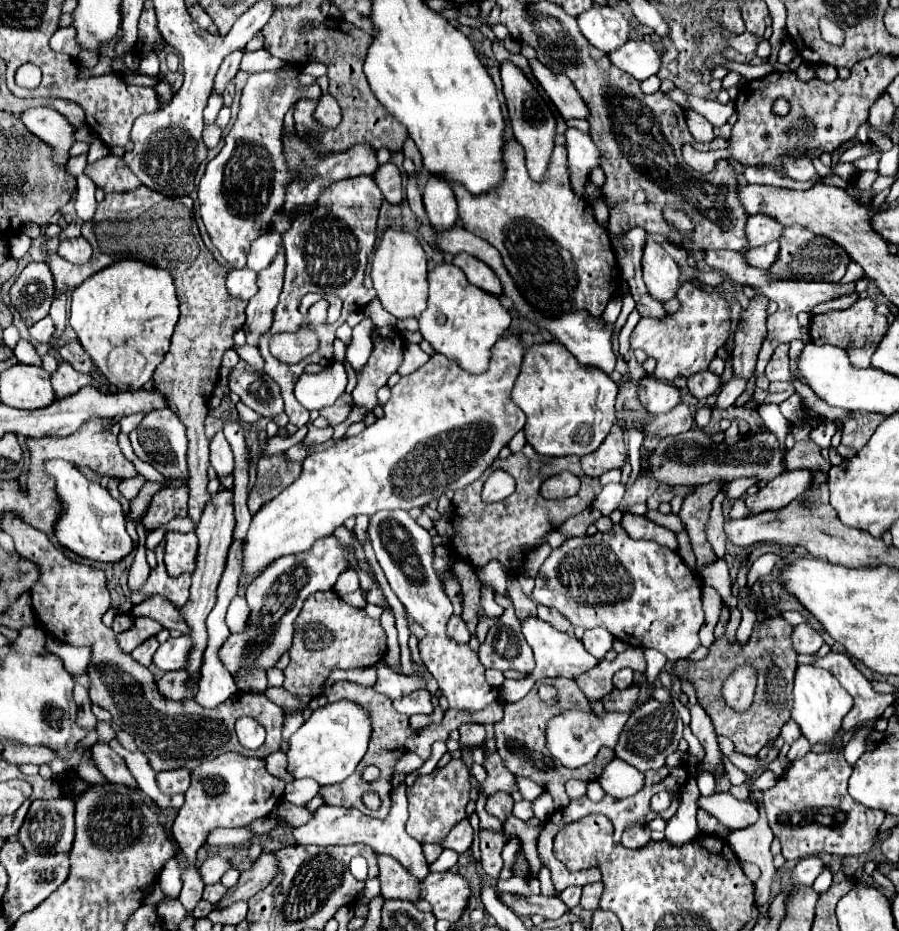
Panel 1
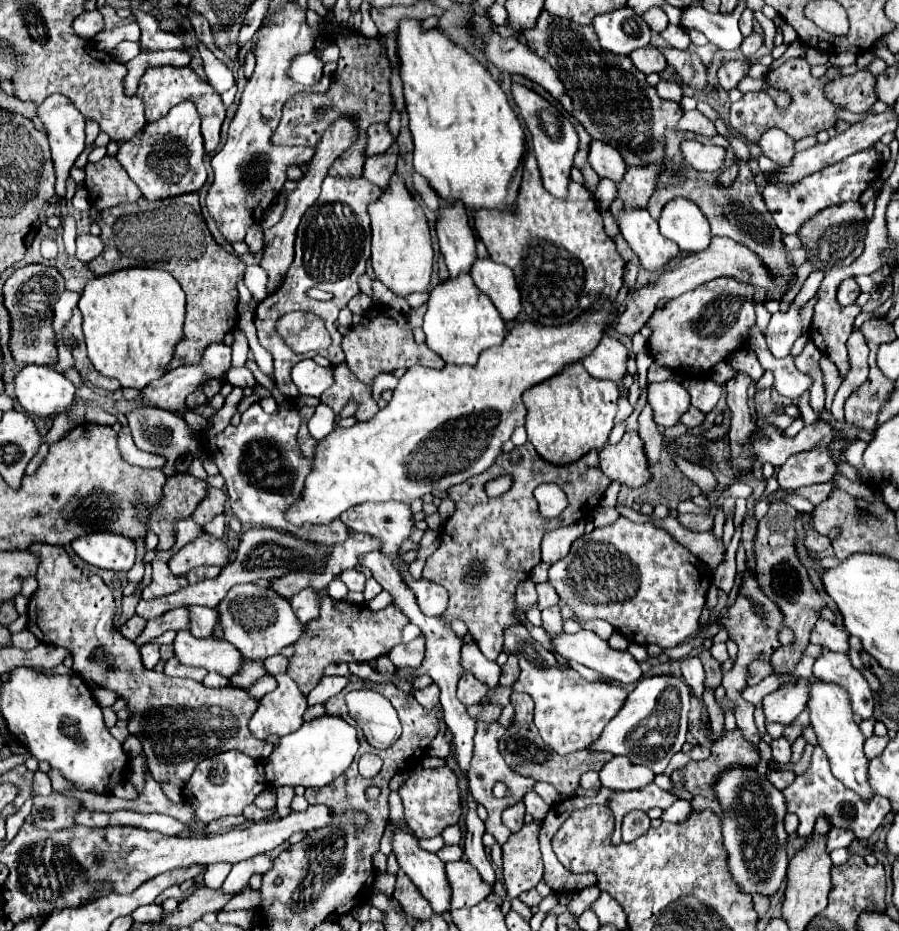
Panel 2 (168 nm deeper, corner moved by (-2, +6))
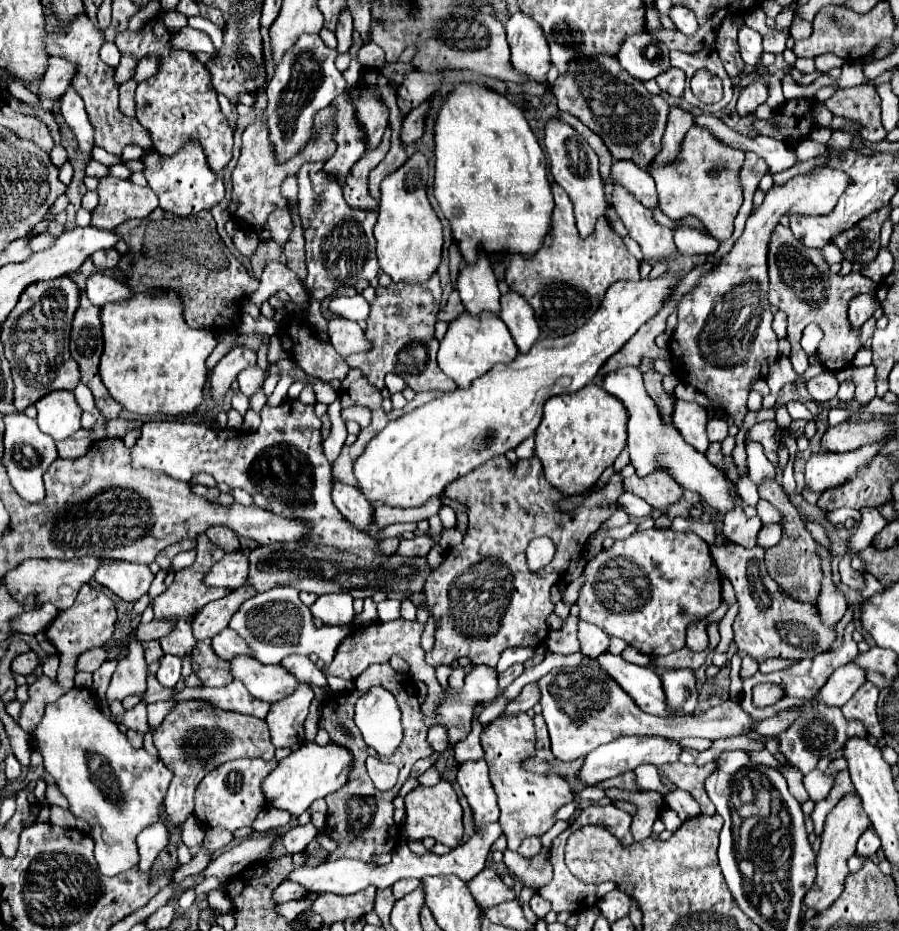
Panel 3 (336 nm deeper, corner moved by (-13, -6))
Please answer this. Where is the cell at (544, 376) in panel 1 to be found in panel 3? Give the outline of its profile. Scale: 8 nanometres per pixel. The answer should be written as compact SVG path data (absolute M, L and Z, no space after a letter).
M590 383L576 393L548 399L534 437L534 455L542 463L546 481L566 497L580 495L594 487L602 471L612 467L626 447L626 407L612 395L606 395L600 385Z

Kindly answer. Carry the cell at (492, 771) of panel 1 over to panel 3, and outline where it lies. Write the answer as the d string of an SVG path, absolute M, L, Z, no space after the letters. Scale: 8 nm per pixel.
M526 713L502 715L488 723L480 735L486 763L490 767L490 781L498 795L500 825L508 837L508 849L516 851L520 843L534 835L544 835L554 823L556 811L574 799L568 783L560 775L540 775L526 771L522 763L536 753L534 723Z

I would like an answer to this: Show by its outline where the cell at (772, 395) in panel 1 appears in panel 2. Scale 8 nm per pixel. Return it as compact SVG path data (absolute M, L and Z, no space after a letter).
M753 325L748 340L749 347L755 352L761 366L772 371L774 375L773 386L777 392L789 399L797 399L803 391L807 391L813 379L801 373L795 367L794 359L789 355L783 359L776 359L768 350L765 336L757 325Z

